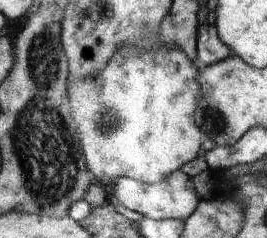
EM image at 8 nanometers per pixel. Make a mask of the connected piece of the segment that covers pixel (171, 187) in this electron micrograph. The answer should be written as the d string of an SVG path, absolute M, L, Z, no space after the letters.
M181 169L170 172L163 180L154 183L144 183L134 178L121 177L107 187L108 194L115 196L121 206L140 212L150 219L176 219L185 220L201 201L196 196L193 181Z

